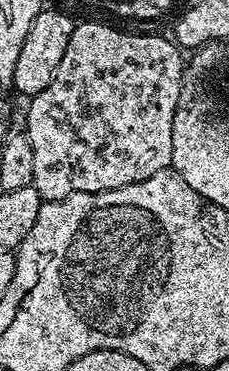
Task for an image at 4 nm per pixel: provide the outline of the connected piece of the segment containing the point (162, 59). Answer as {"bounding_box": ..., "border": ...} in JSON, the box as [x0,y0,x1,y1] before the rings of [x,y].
{"bounding_box":[24,21,185,201],"border":[[[85,21],[74,24],[71,40],[67,43],[67,52],[55,71],[55,79],[39,95],[29,102],[29,114],[25,117],[24,132],[28,134],[34,155],[33,185],[39,191],[42,201],[62,201],[67,195],[76,193],[98,193],[108,189],[127,187],[143,179],[151,179],[155,171],[163,171],[171,166],[171,123],[175,123],[175,111],[181,98],[185,77],[185,65],[181,62],[182,50],[168,36],[156,37],[153,33],[124,33],[113,25],[104,25],[101,21]]]}

